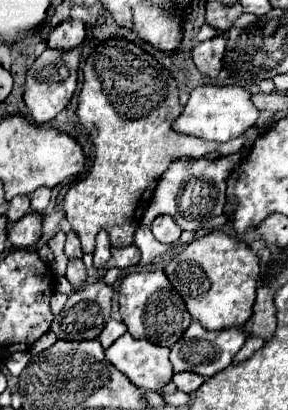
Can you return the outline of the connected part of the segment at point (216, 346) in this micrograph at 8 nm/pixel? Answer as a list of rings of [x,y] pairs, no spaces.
[[[192,321],[190,327],[184,331],[184,335],[174,343],[174,347],[170,351],[170,361],[172,361],[174,373],[192,371],[192,373],[198,373],[208,379],[232,363],[234,355],[242,349],[246,339],[248,339],[248,333],[244,333],[242,327],[208,331],[198,321]]]

